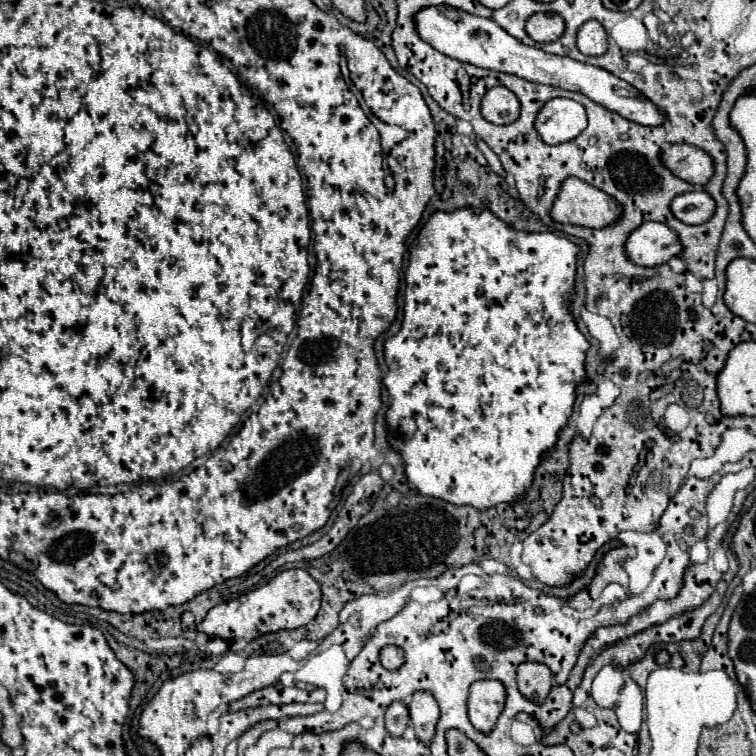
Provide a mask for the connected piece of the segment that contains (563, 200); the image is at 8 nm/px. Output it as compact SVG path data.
M568 176L562 186L560 186L560 192L552 204L552 210L550 210L550 216L554 222L560 222L560 224L576 224L576 226L586 226L586 228L604 228L608 224L612 224L618 216L620 216L620 208L618 212L614 208L610 208L610 196L574 176Z

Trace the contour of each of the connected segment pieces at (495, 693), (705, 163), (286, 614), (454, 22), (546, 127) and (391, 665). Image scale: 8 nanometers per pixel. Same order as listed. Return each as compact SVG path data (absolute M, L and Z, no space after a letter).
M476 680L470 686L468 718L480 732L490 732L504 710L506 688L500 680Z
M664 144L660 162L674 176L694 186L704 186L714 172L712 158L704 150L690 144Z
M284 570L264 586L214 606L206 618L196 624L198 632L222 640L254 640L276 630L292 630L306 626L320 610L320 586L306 570Z
M428 6L428 8L422 8L420 12L416 12L414 22L416 22L418 36L424 42L428 42L432 48L436 48L438 52L442 52L454 60L468 62L472 66L480 66L486 70L516 74L530 82L580 92L580 94L588 96L590 100L594 100L596 104L600 104L612 112L618 112L620 116L624 116L636 124L658 126L664 122L664 114L648 98L644 98L634 86L616 78L608 70L526 46L526 44L518 42L516 38L512 38L508 32L504 32L490 18L474 16L470 12L464 12L464 10L458 10L452 6Z
M568 98L548 100L536 116L536 132L546 144L562 144L586 128L584 106Z
M384 646L380 650L380 662L384 668L388 670L396 670L402 666L404 662L404 652L402 652L402 658L400 658L400 648L398 646Z

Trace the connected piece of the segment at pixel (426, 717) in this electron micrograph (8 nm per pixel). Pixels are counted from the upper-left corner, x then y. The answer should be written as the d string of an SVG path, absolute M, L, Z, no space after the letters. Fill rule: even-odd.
M424 690L414 692L408 708L410 708L410 722L414 726L416 736L422 742L430 742L430 738L434 736L438 716L440 716L436 698L430 692L424 692Z

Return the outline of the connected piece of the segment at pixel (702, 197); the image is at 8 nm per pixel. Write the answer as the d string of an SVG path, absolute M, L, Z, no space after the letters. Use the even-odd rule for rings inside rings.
M694 190L680 194L670 204L672 214L684 224L704 224L714 214L714 200L704 190Z

